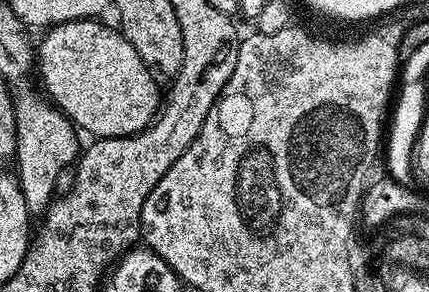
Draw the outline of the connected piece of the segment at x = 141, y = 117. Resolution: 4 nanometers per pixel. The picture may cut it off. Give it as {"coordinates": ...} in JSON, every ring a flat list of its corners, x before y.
{"coordinates":[[94,17,69,20,67,23,52,26,46,32,48,35,37,43,37,79,42,90,49,96,50,102,54,103,76,128,83,130,84,127,91,137,116,139,122,135,136,135,137,132,145,130,159,113,160,80,153,74,152,68,147,66,147,62,139,56,137,49,129,45,122,31,112,24,111,28,109,24,98,23,99,21]]}

